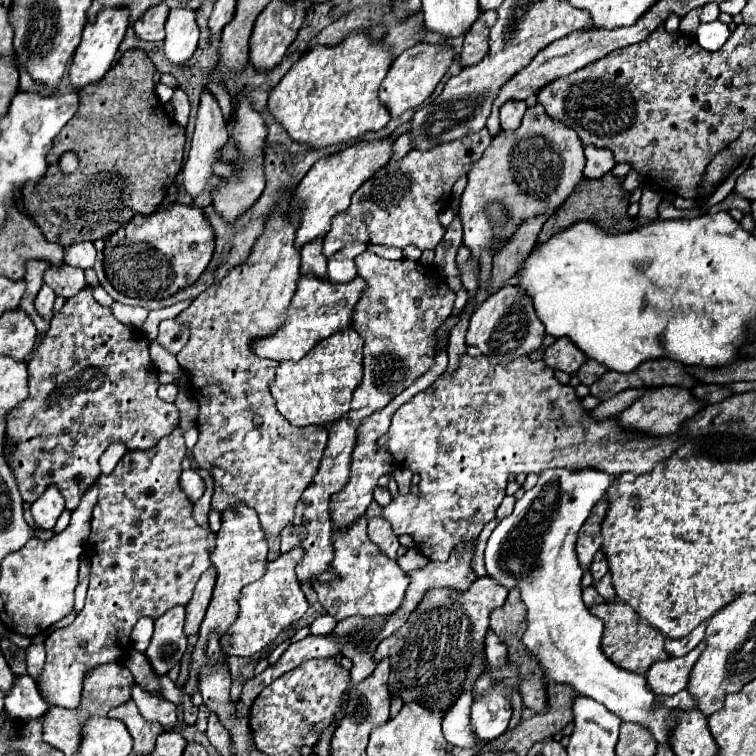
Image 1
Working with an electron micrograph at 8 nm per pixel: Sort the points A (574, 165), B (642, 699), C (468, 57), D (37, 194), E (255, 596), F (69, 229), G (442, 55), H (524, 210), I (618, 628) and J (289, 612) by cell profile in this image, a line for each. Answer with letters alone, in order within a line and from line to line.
A H
B
C
D F
E J
G
I

